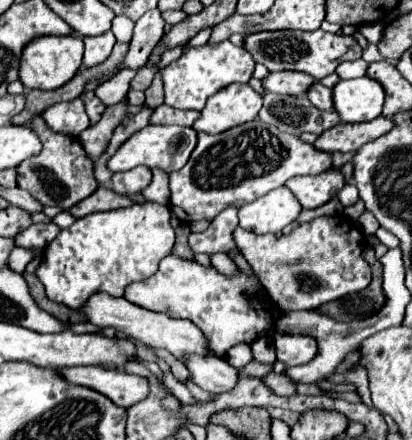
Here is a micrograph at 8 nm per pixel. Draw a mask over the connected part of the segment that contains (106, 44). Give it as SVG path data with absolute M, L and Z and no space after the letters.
M110 30L104 32L104 34L98 34L98 36L86 36L84 38L84 44L86 44L84 66L90 68L90 66L96 66L96 64L102 64L110 56L114 42L116 42L116 38Z

